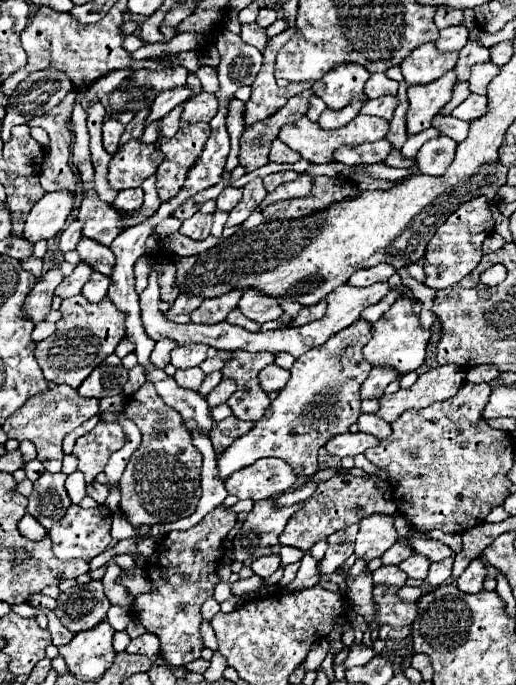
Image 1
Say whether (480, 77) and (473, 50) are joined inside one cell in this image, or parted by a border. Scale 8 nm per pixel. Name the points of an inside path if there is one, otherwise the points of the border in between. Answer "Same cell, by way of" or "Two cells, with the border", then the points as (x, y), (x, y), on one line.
Two cells, with the border (468, 80), (469, 76), (471, 75), (471, 70), (473, 66), (476, 66), (480, 63), (487, 63), (488, 61), (490, 61)

